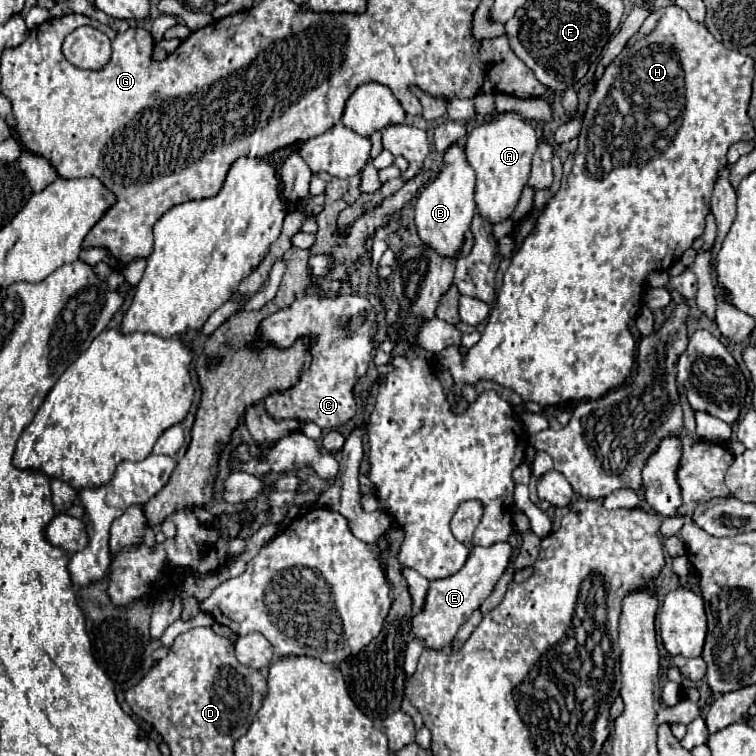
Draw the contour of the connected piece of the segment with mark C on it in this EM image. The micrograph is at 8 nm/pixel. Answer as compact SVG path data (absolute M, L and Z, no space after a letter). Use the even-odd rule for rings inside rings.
M317 294L299 296L289 308L279 310L265 318L259 326L259 346L275 344L281 348L291 346L299 336L315 334L317 342L311 346L313 362L295 386L285 392L269 394L263 404L273 418L301 418L315 422L321 430L331 430L345 424L355 416L353 386L367 372L371 352L375 348L373 336L377 332L375 308L365 296L349 294L337 298L321 298ZM349 326L349 330L347 330Z

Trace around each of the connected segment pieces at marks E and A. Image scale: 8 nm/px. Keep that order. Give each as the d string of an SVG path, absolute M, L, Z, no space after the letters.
M495 542L493 546L487 546L487 548L473 546L465 566L459 572L455 572L449 578L431 582L425 608L419 614L415 614L411 620L413 634L417 638L423 638L427 648L443 648L443 646L451 644L451 640L455 638L461 624L467 622L467 618L473 614L473 610L477 610L481 606L481 602L491 594L497 580L505 572L511 554L513 554L513 546L509 542Z
M505 112L495 114L491 122L483 122L475 126L473 132L467 136L467 162L475 170L477 184L475 184L475 204L479 216L483 220L497 224L509 218L521 198L521 190L529 180L531 158L537 148L537 136L531 124L527 124L519 114Z

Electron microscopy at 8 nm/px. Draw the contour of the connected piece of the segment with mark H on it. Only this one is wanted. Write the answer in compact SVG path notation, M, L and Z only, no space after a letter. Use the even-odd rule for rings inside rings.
M669 6L667 12L663 12L663 18L659 26L655 26L647 36L629 40L629 46L617 56L617 62L605 70L601 82L597 82L595 92L591 94L589 106L583 114L583 128L579 134L579 148L569 154L569 158L563 162L563 178L561 188L549 198L543 214L537 220L537 226L533 232L523 240L517 254L511 258L511 264L503 276L503 286L497 294L497 302L489 314L487 326L481 334L481 340L467 350L467 354L461 354L459 346L449 346L439 352L439 362L451 372L453 376L453 394L455 400L461 400L461 390L465 384L475 384L477 380L495 380L501 386L511 388L517 392L523 400L537 402L541 406L555 406L563 402L581 402L585 400L597 400L609 390L621 386L625 378L629 376L633 368L633 356L636 355L637 342L632 336L629 322L639 314L641 310L641 298L645 288L645 278L651 270L667 270L673 262L681 258L681 254L691 248L695 238L703 236L705 230L705 214L709 212L709 198L713 192L713 182L717 178L717 170L727 164L727 148L729 144L737 140L753 140L755 128L747 116L747 106L752 94L752 82L755 74L754 60L749 56L739 54L737 50L727 50L719 40L713 38L713 34L701 24L687 18L687 12L679 6ZM621 106L629 106L625 112ZM611 162L647 162L647 164L623 164L615 166L611 170Z

